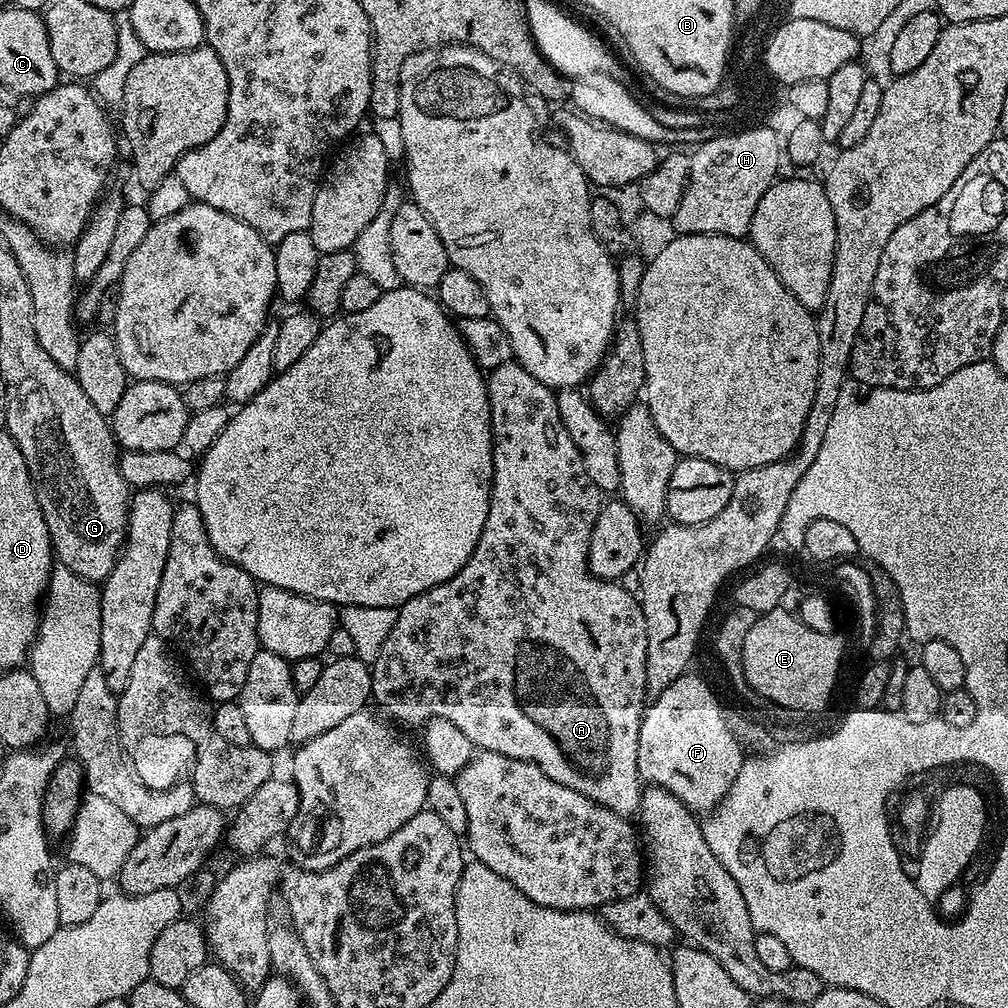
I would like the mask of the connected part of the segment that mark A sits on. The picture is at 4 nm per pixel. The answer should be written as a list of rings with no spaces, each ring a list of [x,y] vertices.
[[[515,362],[491,369],[487,373],[486,383],[492,419],[492,493],[486,526],[482,526],[482,538],[478,538],[474,554],[470,554],[466,566],[462,566],[454,578],[434,586],[420,596],[411,596],[405,604],[400,605],[394,630],[390,630],[386,646],[382,646],[382,654],[378,654],[376,661],[370,665],[372,700],[380,703],[393,721],[401,720],[404,724],[423,726],[430,718],[454,722],[454,726],[458,726],[458,730],[462,730],[462,734],[466,734],[466,738],[470,738],[477,749],[537,764],[546,778],[554,778],[554,782],[562,782],[562,786],[570,786],[570,790],[578,790],[578,794],[628,818],[639,809],[642,791],[642,781],[638,774],[638,734],[640,719],[644,717],[646,707],[648,645],[643,606],[633,593],[631,596],[623,588],[623,583],[600,580],[589,573],[590,534],[602,507],[602,493],[598,486],[594,486],[594,482],[590,482],[590,474],[586,474],[578,446],[574,446],[574,438],[570,438],[566,426],[560,421],[557,393],[538,382],[534,374]]]

